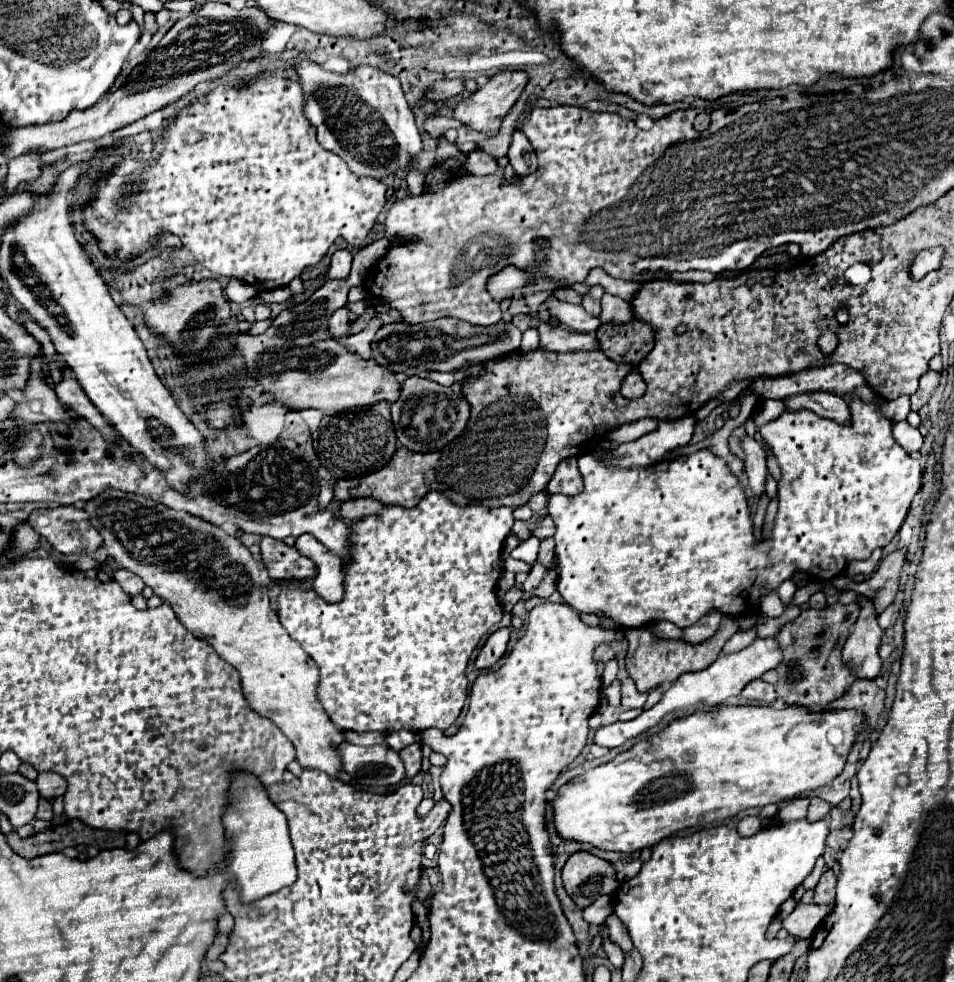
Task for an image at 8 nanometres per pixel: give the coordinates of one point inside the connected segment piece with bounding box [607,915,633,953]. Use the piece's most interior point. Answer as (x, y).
(617, 934)

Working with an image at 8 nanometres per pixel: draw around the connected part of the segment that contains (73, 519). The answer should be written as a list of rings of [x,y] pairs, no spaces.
[[[73,505],[35,509],[27,523],[59,553],[89,555],[103,543],[99,533],[91,527],[87,513]]]

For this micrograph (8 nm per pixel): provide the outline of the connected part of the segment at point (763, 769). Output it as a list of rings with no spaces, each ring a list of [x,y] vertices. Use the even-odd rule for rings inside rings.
[[[787,705],[783,709],[773,709],[773,707],[715,707],[711,711],[697,711],[693,715],[687,715],[683,719],[675,719],[671,725],[667,725],[661,733],[657,733],[655,737],[643,739],[639,741],[635,747],[631,747],[629,751],[619,753],[615,759],[611,759],[605,765],[599,765],[579,777],[575,777],[573,781],[569,781],[567,785],[563,785],[553,801],[553,809],[555,809],[555,827],[559,831],[559,835],[563,839],[575,839],[575,841],[585,841],[591,843],[599,849],[607,849],[607,851],[623,851],[623,853],[633,853],[633,851],[641,851],[645,847],[653,847],[657,845],[661,839],[681,831],[681,829],[689,829],[689,827],[701,827],[701,825],[709,825],[715,821],[723,821],[727,817],[733,817],[737,813],[741,813],[743,809],[751,809],[751,807],[765,807],[769,803],[781,803],[781,801],[791,801],[797,795],[811,791],[811,789],[819,789],[823,785],[829,785],[845,767],[847,755],[853,747],[853,743],[857,741],[859,733],[863,727],[863,717],[859,717],[859,713],[855,713],[855,709],[841,709],[841,711],[809,711],[803,709],[801,705]]]

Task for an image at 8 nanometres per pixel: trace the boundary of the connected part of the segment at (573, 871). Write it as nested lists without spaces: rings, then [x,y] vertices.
[[[577,851],[563,867],[563,885],[575,905],[585,909],[597,897],[615,891],[615,865],[587,851]]]

